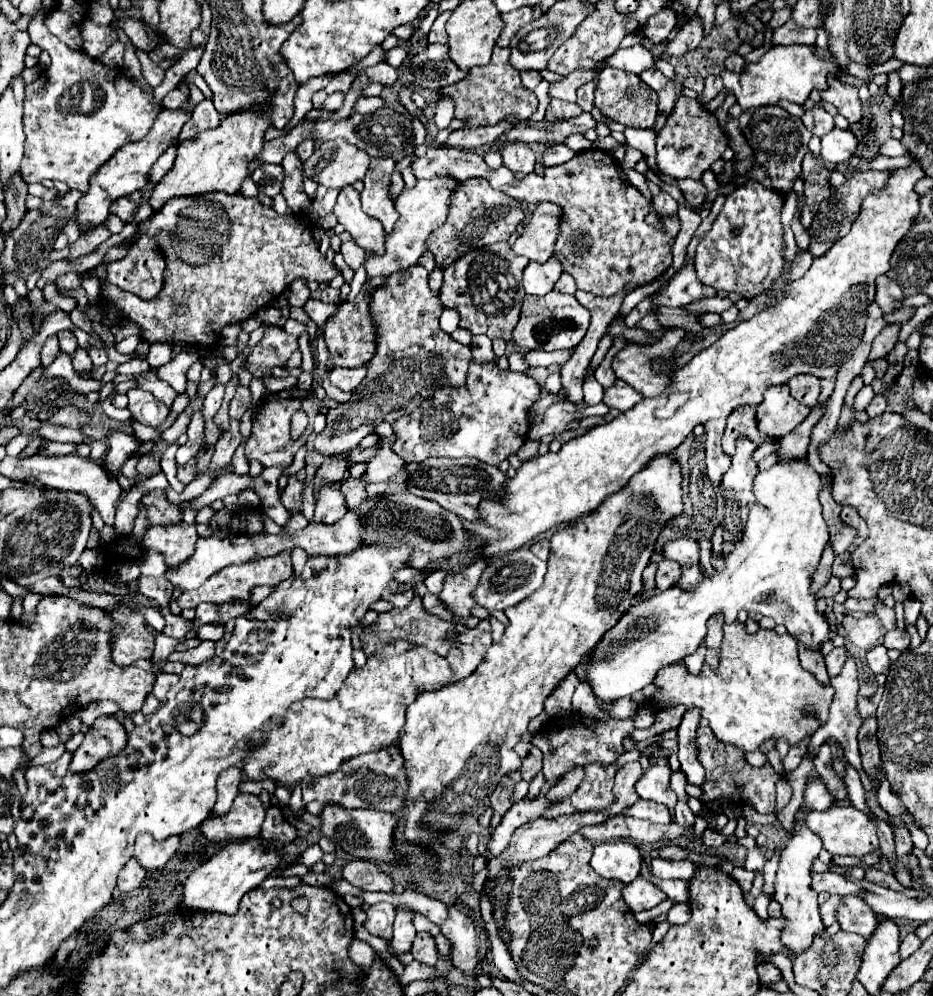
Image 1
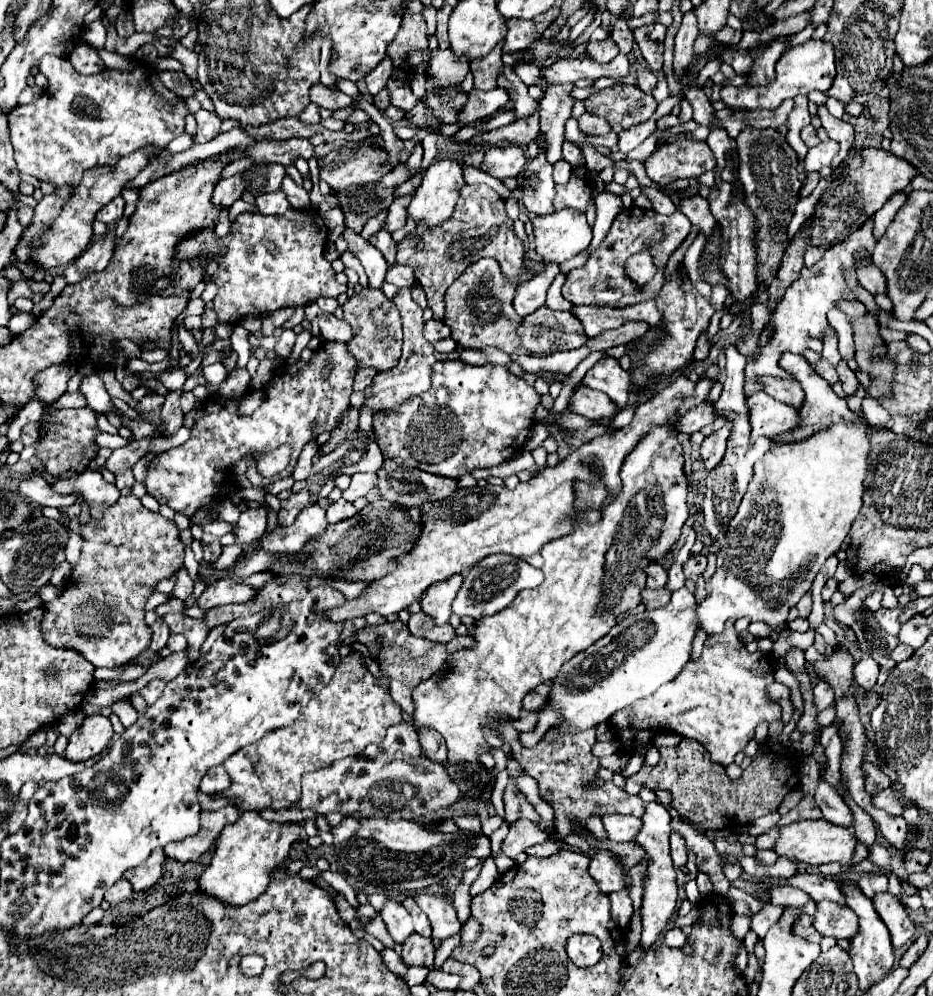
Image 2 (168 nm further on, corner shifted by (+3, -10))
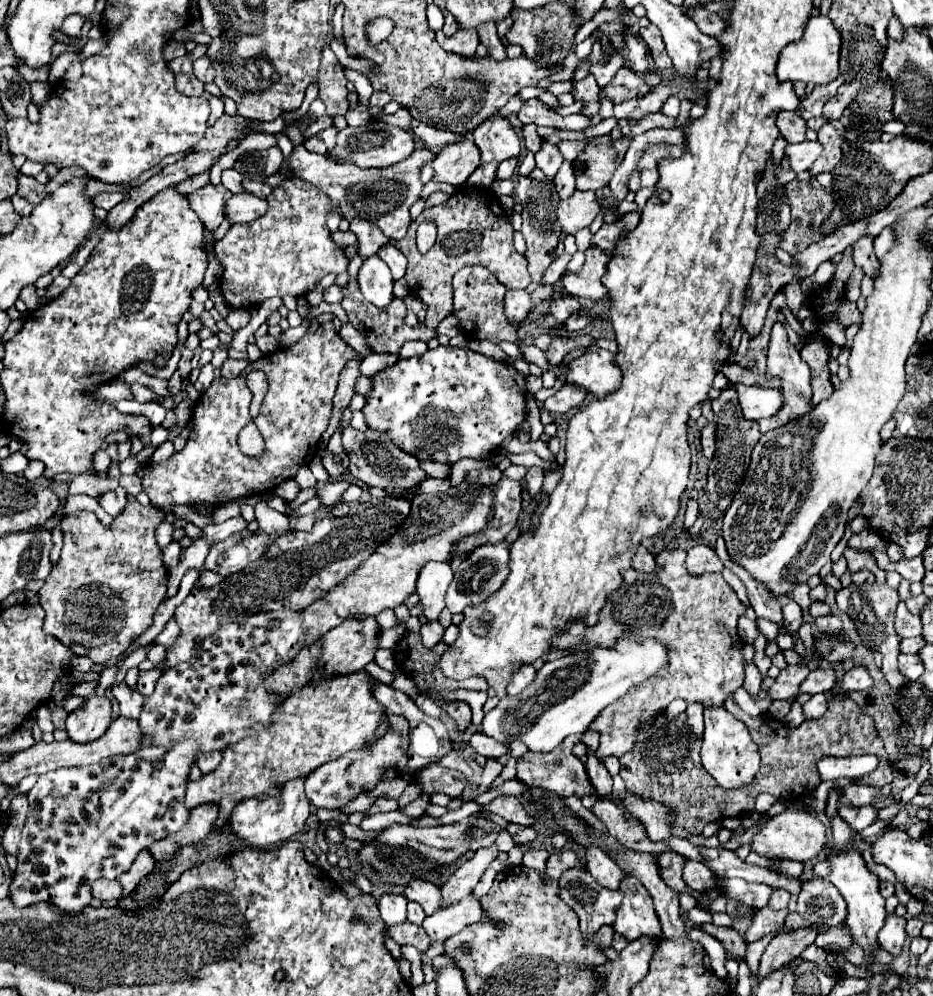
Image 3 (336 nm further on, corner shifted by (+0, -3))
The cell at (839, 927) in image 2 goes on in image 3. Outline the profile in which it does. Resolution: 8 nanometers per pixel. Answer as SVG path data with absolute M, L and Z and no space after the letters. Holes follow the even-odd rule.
M815 877L801 883L801 893L797 901L797 913L809 923L843 925L845 921L845 899L833 883Z

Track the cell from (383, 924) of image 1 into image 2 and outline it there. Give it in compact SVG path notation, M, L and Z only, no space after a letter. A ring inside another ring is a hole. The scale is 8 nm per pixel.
M384 948L382 952L382 958L384 958L384 964L396 974L396 976L406 976L406 966L404 966L404 962L402 962L402 958L394 952L394 950L390 950L390 948Z

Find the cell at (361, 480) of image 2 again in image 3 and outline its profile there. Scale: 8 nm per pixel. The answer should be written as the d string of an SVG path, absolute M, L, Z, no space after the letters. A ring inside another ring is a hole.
M337 479L337 481L329 481L327 485L321 485L319 489L317 489L317 499L319 499L319 503L321 503L321 507L331 507L331 505L335 505L337 501L341 501L341 493L349 487L351 483L349 481L345 481L345 479Z

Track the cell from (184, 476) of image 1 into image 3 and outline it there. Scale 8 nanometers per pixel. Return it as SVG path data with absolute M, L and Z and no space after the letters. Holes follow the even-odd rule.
M323 323L315 333L305 333L297 343L279 347L249 363L239 377L215 379L193 409L195 429L185 449L159 465L149 463L151 473L141 481L151 503L163 511L173 511L173 505L220 505L271 491L281 481L293 479L297 469L319 451L321 435L331 419L331 399L337 389L339 373L353 357L357 357L357 353L339 339L333 331L333 323ZM253 369L261 369L269 383L257 417L249 415L251 391L245 385L245 377ZM247 423L255 423L265 439L265 451L259 457L243 455L237 447L237 433Z

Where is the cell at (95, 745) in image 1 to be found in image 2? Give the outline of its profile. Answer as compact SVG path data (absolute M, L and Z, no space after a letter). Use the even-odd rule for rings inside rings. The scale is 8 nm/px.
M90 716L84 724L72 734L70 744L66 748L66 760L84 762L100 756L114 736L110 718L106 716Z

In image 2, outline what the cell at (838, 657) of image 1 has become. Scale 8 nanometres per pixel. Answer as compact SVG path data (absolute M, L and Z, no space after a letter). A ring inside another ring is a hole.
M820 680L814 686L814 702L816 702L818 710L824 710L824 708L834 704L834 690L832 690L832 686L826 680Z

